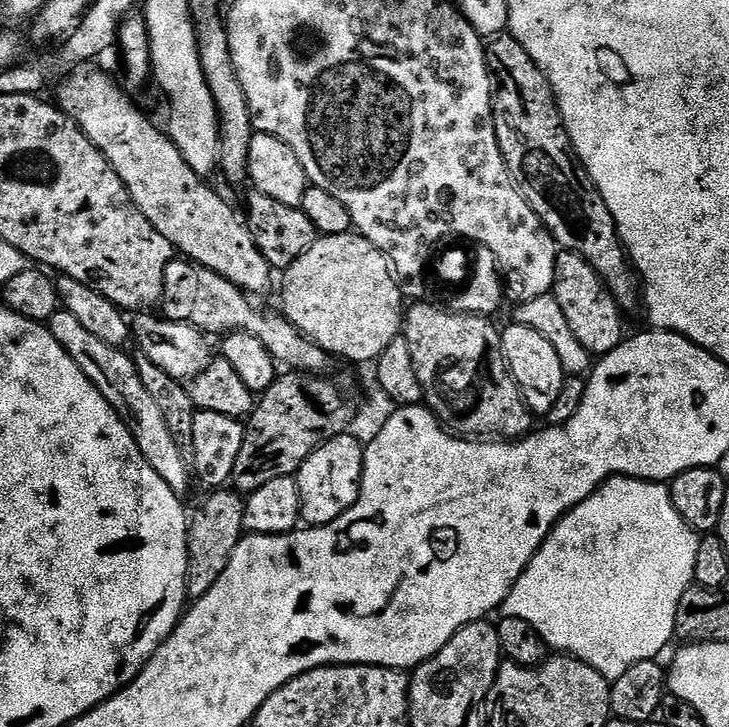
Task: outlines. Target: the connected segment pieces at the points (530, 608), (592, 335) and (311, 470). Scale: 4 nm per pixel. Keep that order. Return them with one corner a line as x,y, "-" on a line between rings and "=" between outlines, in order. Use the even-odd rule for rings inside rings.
613,476
610,480
605,480
597,488
592,496
587,496
581,504
572,508
561,520
552,527
552,532
544,540
544,545
536,551
532,561
526,566
526,570
514,582
510,594
505,598
502,605
504,616
510,618
522,618
522,622
530,622
534,630
544,639
549,649
560,654
575,656
577,660
586,662
598,674
602,674
609,682
622,678
630,666
638,662
655,660
661,654
660,651
667,646
676,636
676,615
678,614
678,602
682,602
682,594
686,594
688,589
694,584
694,558
698,554
700,536
686,523
682,514
674,510
672,493
669,485
664,482
653,482
651,480
634,480
627,476
=
576,252
556,253
556,281
552,284
551,296
562,306
562,314
578,342
588,352
589,356
599,358
615,350
620,341
625,339
622,309
612,297
604,284
604,279
598,275
=
352,434
335,436
330,442
320,444
295,474
298,494
300,495
300,518
305,525
319,526
334,522
360,497
360,483
364,473
363,443
352,437

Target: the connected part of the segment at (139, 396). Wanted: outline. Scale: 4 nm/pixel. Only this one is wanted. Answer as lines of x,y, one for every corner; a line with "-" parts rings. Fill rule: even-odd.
56,311
46,321
46,327
49,334
58,342
58,346
62,346
62,350
66,350
66,354
70,354
70,358
74,358
78,370
82,370
82,374
86,374
86,378
90,378
90,382
94,382
94,386
98,386
102,398
106,398
106,402
110,402
112,409
119,414
120,420
130,430
138,450
142,450
142,458
146,458
146,462
150,462
154,474
158,474
158,478
162,478
162,482
166,482
166,486
170,486
170,490
174,490
177,496
187,497
188,476
190,480
189,461
186,459
185,453
180,452
178,446
174,446
174,438
170,438
170,430
166,430
166,422
162,418
162,413
158,411
154,398
150,398
150,394
146,394
146,386
142,386
142,378
138,378
135,359
131,355
128,357
127,351
114,346
106,346
106,342
94,338
94,334
88,333
79,324
78,318
74,318
74,314
69,312

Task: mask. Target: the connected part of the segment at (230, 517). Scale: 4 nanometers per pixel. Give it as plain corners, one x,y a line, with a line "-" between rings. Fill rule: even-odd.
223,488
211,491
208,496
198,512
193,513
188,528
187,597
194,602
221,577
244,534
243,495
233,489

